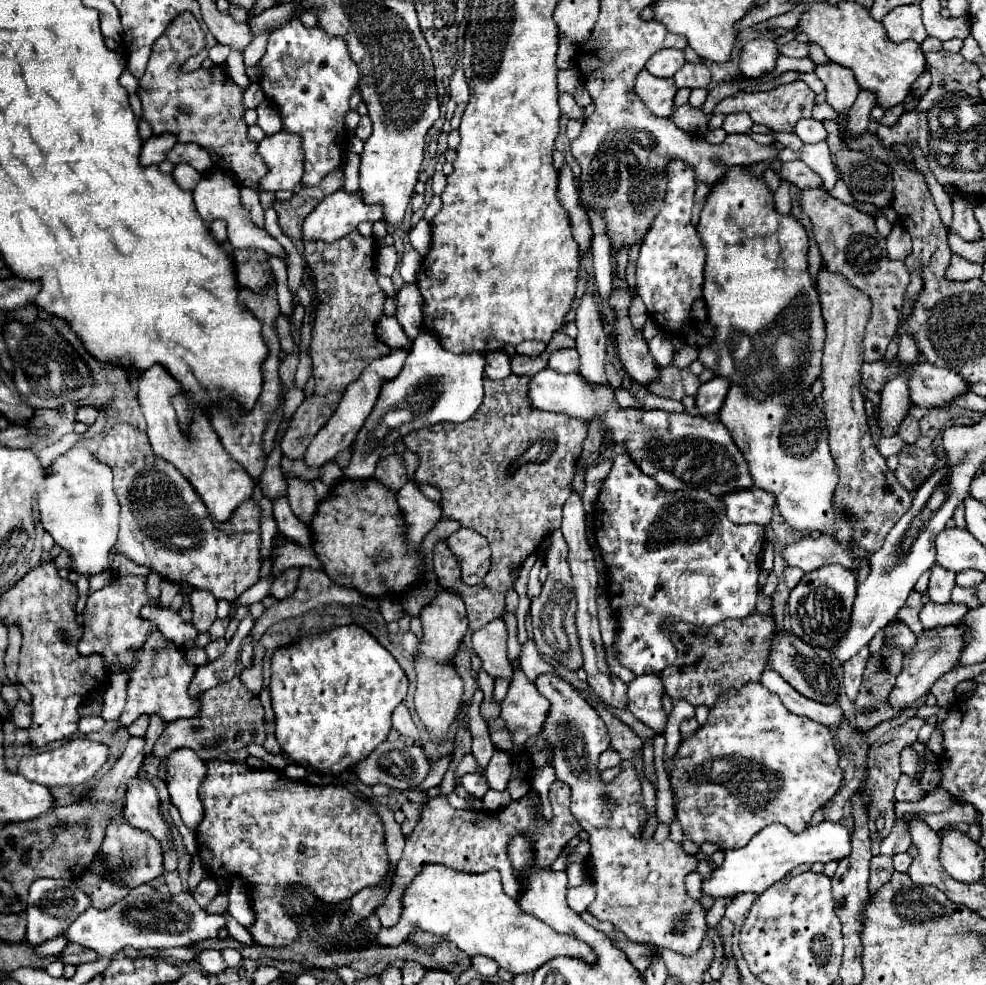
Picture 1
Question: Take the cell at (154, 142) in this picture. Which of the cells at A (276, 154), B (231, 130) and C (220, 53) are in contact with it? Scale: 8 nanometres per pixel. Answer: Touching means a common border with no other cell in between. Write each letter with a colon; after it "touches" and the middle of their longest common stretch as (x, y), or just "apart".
A: apart
B: touches (166, 132)
C: apart

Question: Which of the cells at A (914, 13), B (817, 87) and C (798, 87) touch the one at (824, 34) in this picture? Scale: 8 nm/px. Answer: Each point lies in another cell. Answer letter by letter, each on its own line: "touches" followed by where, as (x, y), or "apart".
A: touches (896, 42)
B: apart
C: apart

